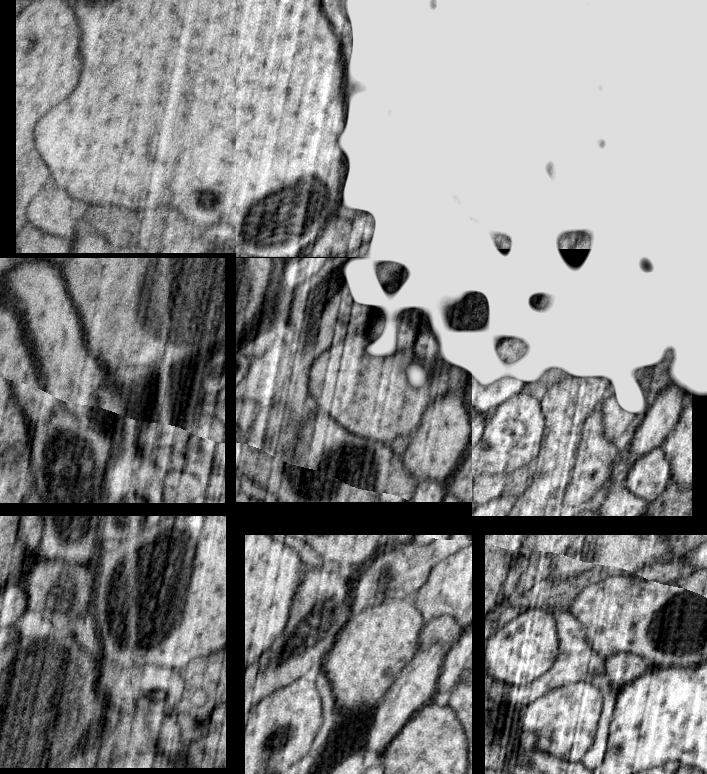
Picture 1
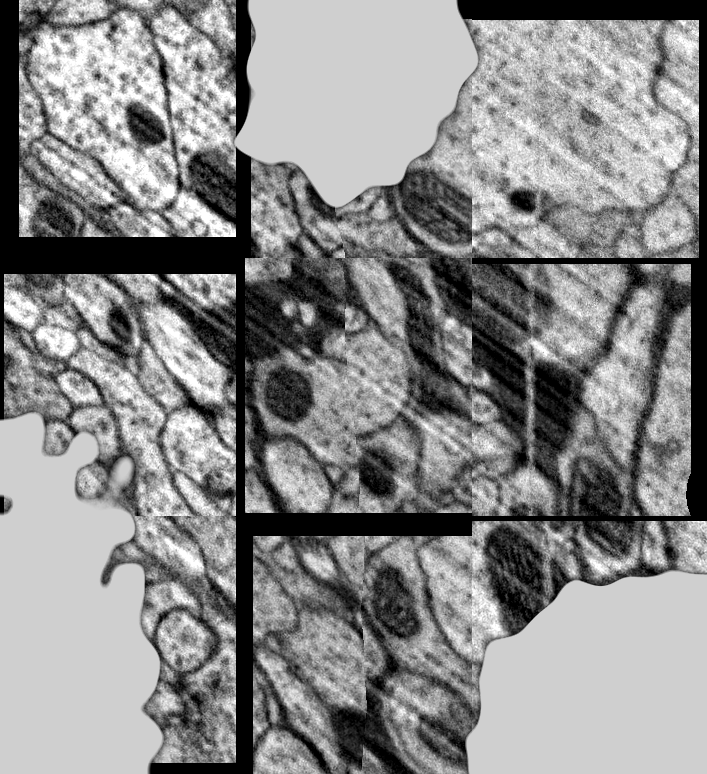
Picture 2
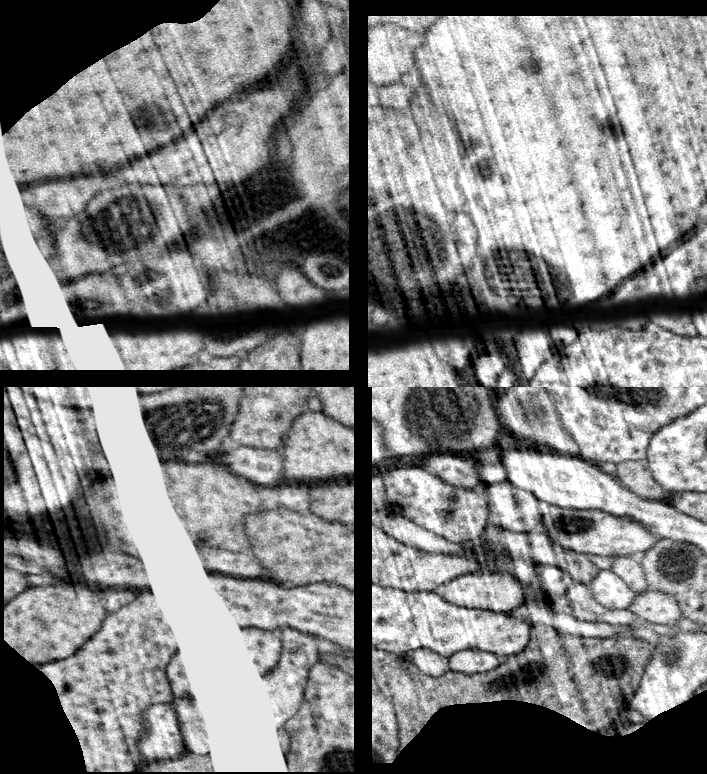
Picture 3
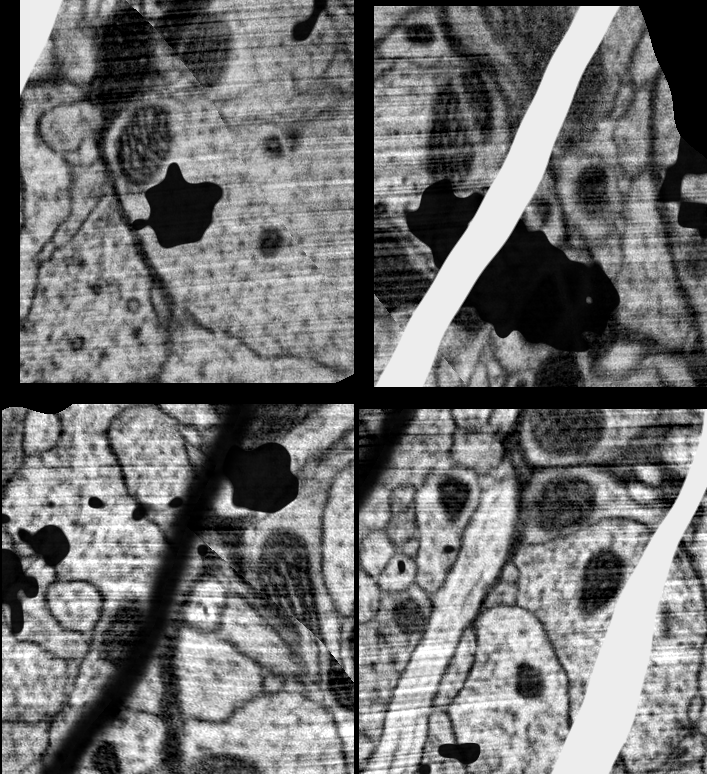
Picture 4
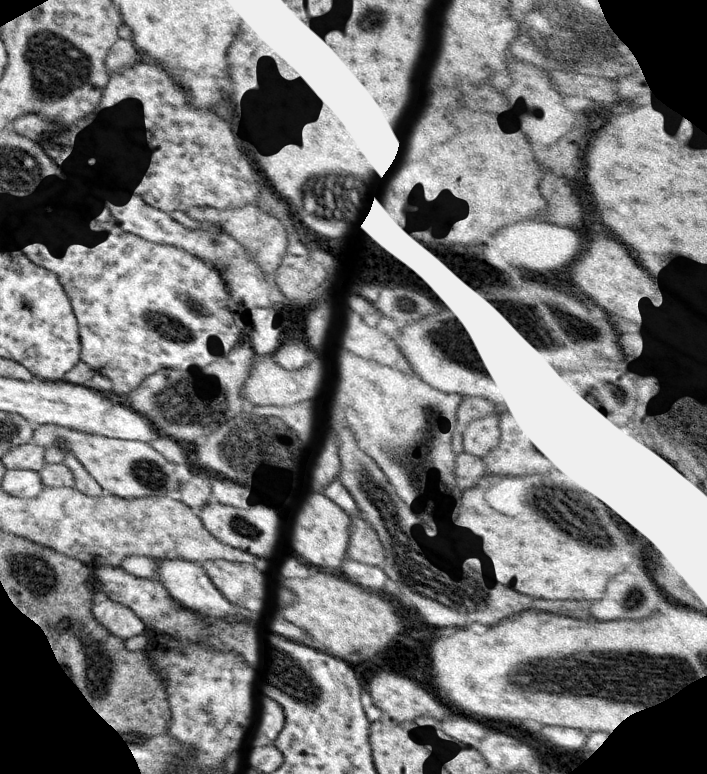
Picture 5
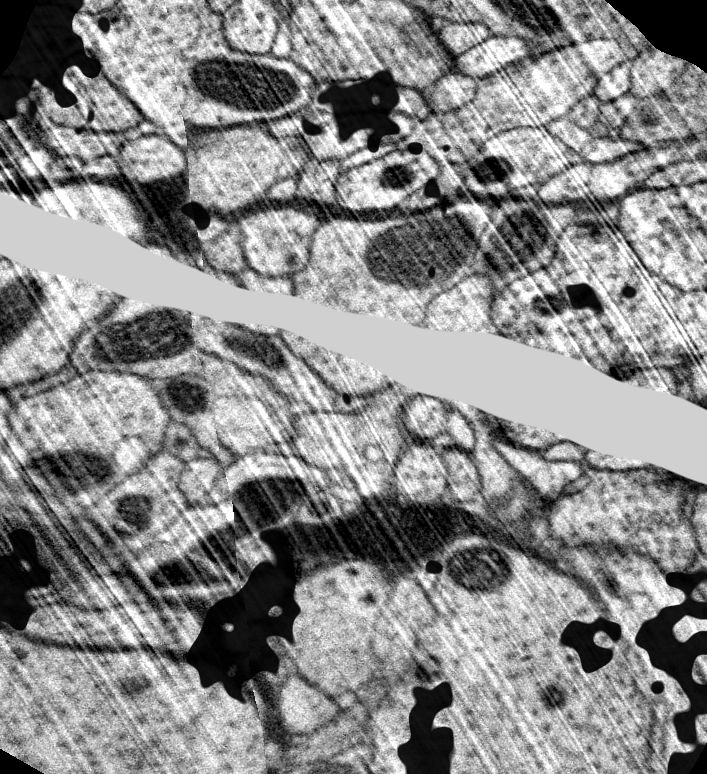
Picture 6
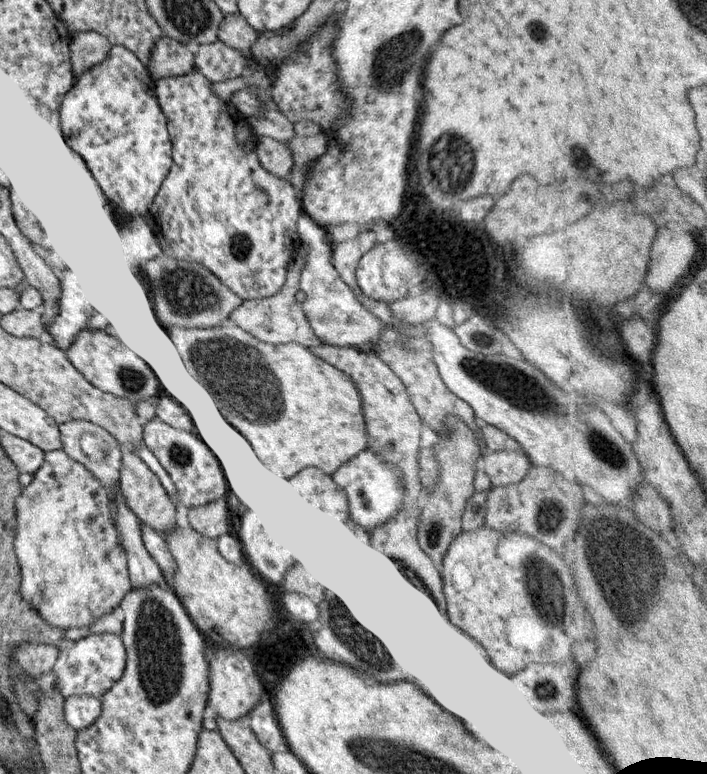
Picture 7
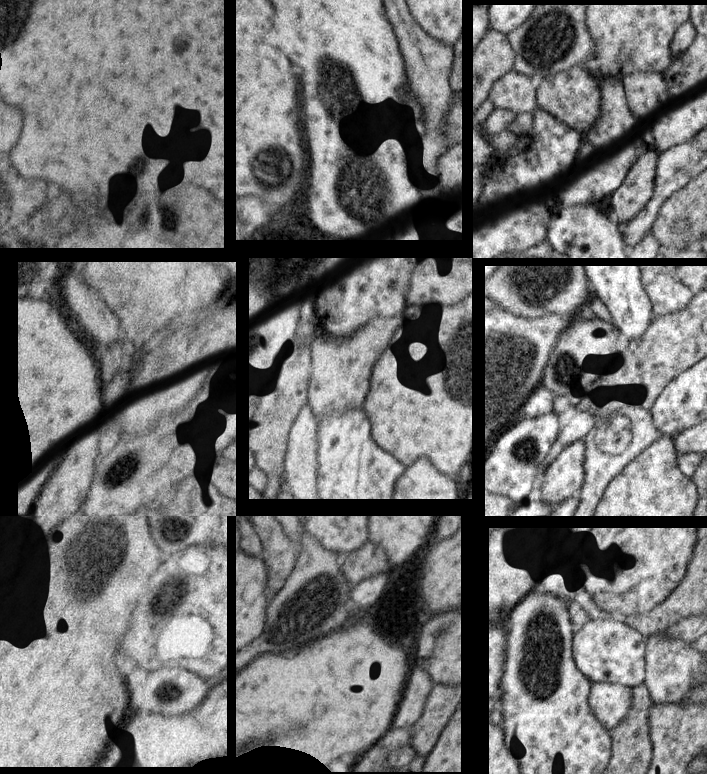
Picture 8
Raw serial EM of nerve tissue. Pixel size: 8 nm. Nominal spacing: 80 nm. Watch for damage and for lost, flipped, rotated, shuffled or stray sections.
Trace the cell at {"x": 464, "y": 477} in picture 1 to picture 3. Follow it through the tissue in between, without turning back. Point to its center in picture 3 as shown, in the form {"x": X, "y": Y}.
{"x": 347, "y": 504}

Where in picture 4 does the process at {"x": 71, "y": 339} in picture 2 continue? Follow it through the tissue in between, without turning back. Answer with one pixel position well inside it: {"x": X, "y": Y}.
{"x": 375, "y": 550}

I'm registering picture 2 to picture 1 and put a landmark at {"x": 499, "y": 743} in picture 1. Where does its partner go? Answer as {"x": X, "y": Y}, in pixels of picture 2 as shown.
{"x": 215, "y": 732}

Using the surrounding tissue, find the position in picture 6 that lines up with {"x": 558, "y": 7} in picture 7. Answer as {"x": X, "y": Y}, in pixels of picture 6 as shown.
{"x": 567, "y": 735}

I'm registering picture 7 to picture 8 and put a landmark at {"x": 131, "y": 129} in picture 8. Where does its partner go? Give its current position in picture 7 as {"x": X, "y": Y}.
{"x": 586, "y": 117}

